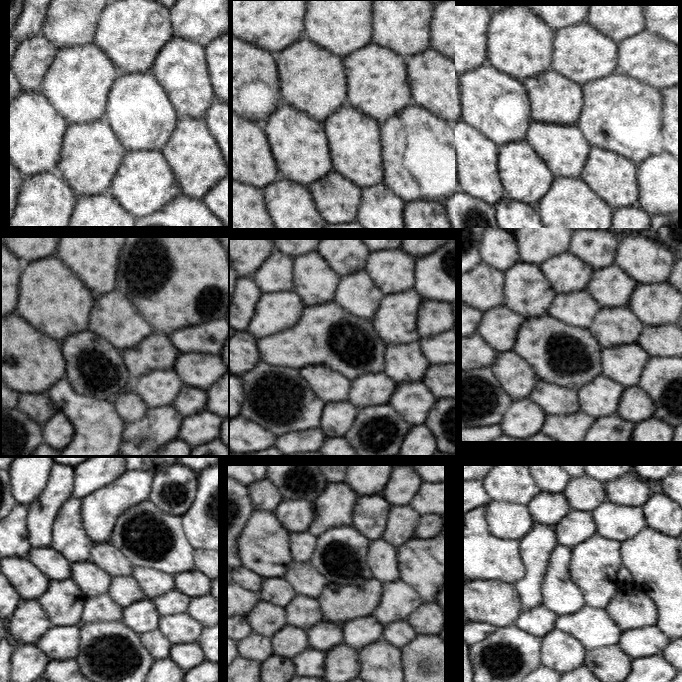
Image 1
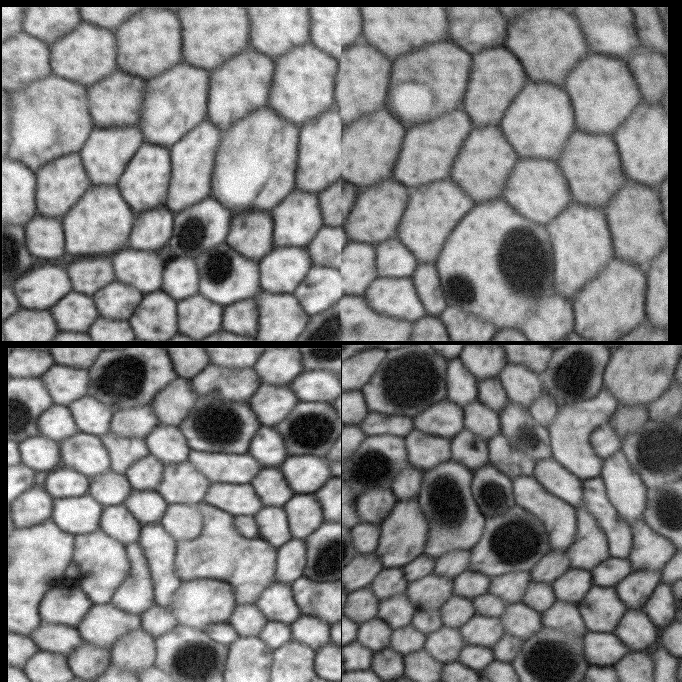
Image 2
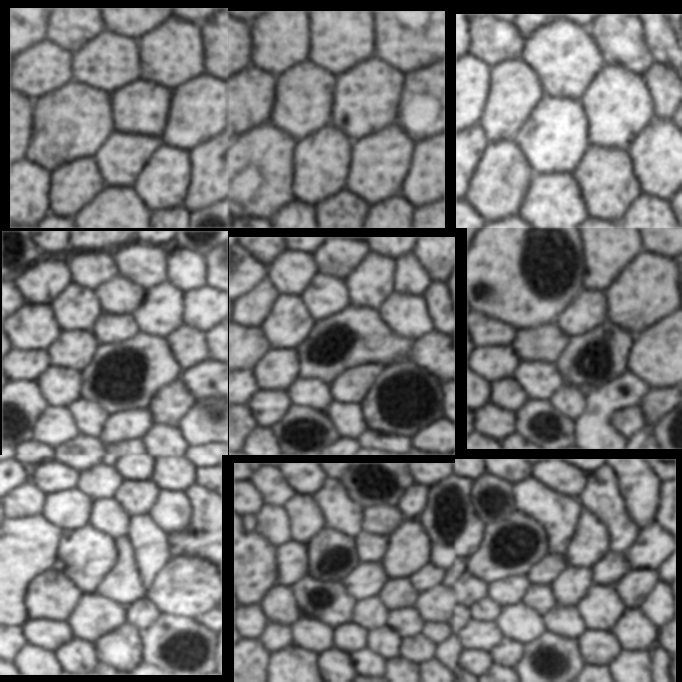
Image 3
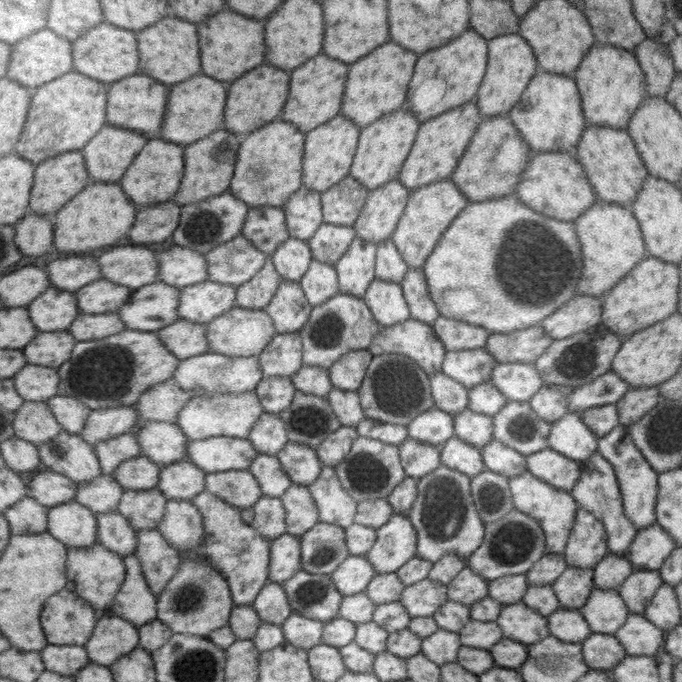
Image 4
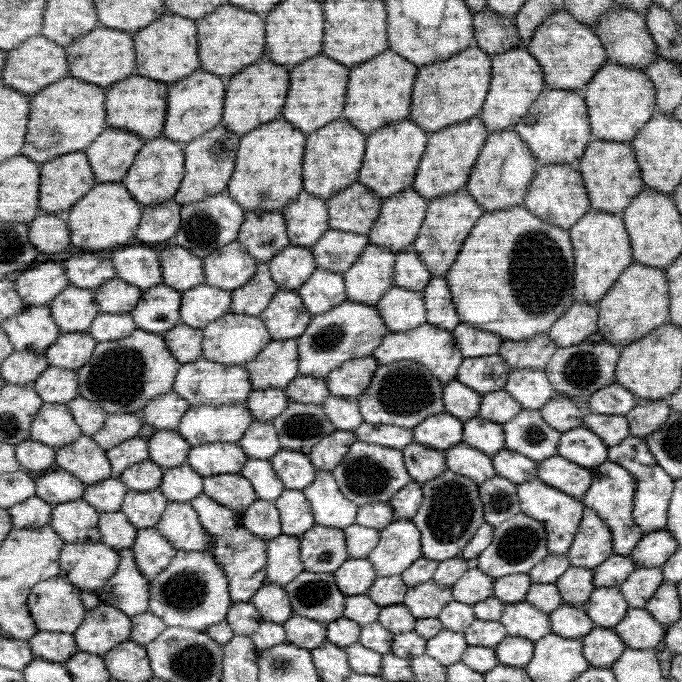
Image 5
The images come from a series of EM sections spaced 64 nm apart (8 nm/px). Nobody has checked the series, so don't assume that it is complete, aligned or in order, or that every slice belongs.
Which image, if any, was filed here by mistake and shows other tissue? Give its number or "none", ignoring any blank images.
none

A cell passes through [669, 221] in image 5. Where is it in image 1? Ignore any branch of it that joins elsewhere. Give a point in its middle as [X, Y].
[44, 205]

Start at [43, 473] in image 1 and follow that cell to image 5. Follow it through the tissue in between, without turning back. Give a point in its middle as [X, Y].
[654, 487]

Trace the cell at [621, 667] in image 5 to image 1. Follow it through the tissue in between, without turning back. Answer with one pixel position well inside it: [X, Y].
[28, 663]

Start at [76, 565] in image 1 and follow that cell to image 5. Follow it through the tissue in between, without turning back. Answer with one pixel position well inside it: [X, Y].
[576, 586]

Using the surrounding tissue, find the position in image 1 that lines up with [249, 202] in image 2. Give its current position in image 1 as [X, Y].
[427, 194]

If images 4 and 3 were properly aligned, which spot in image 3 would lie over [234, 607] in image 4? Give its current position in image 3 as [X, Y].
[240, 609]

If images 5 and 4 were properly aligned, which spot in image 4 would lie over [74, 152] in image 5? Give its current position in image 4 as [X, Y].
[71, 152]

